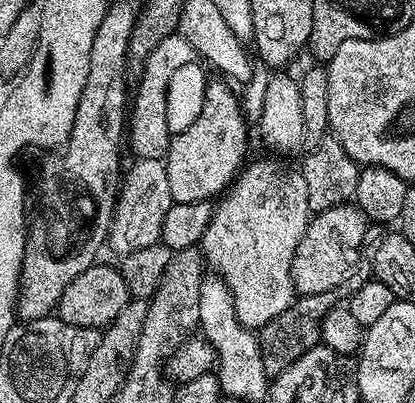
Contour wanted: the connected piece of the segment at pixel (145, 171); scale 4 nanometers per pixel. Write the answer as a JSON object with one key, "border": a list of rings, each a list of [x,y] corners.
{"border":[[[134,159],[133,165],[128,165],[124,171],[123,179],[119,185],[117,205],[113,207],[113,221],[109,223],[107,237],[108,247],[117,251],[118,257],[135,254],[135,250],[147,250],[147,246],[158,243],[163,230],[163,218],[167,218],[167,210],[174,204],[171,198],[171,185],[167,183],[167,170],[164,160],[139,160]]]}

